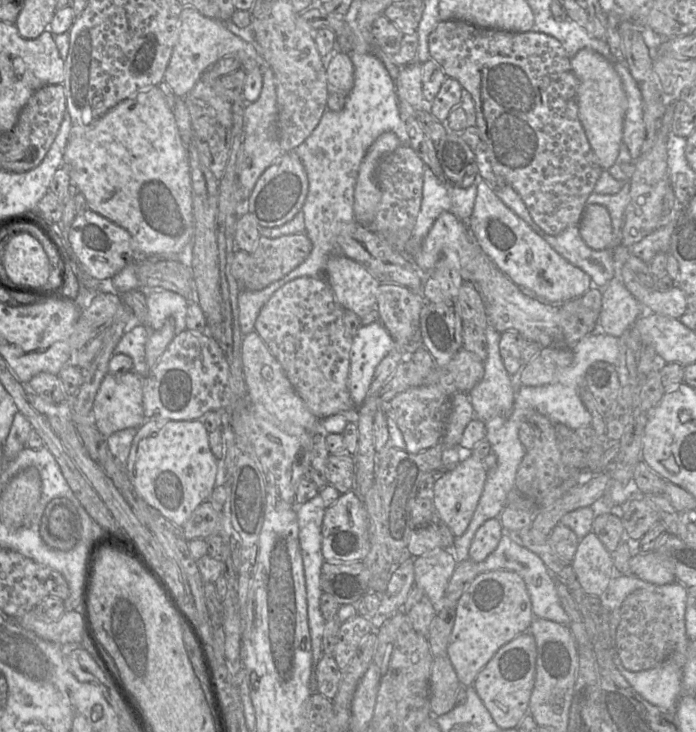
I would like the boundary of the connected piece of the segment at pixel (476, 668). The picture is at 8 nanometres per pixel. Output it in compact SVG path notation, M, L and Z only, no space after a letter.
M508 570L480 573L457 601L455 621L447 644L446 655L455 669L460 684L472 686L480 670L497 651L518 635L529 631L534 618L526 584L517 573Z

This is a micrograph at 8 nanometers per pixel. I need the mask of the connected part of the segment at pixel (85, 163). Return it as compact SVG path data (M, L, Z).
M158 86L148 87L120 102L90 126L72 126L64 154L63 165L67 167L71 183L85 196L89 209L126 229L131 235L132 244L136 253L140 253L146 257L176 257L187 244L193 241L194 215L188 151L179 134L173 113L168 107L165 97Z

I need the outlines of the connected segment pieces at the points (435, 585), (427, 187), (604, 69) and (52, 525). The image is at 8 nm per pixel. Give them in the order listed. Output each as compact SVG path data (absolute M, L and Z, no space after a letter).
M438 549L414 557L414 586L420 588L438 608L442 603L448 582L459 564L452 550Z
M425 164L421 208L416 219L413 234L406 245L406 250L404 252L406 256L411 258L420 249L424 238L430 231L437 217L442 212L450 212L460 220L468 221L473 211L475 198L477 194L477 186L478 185L472 184L468 188L457 187L448 181L439 179L437 176L434 175L432 170Z
M581 49L570 60L573 73L578 80L576 102L579 120L600 166L608 170L619 154L628 105L621 78L612 62L591 49Z
M64 497L52 499L45 508L39 532L49 548L73 549L80 542L82 533L81 519L74 504Z

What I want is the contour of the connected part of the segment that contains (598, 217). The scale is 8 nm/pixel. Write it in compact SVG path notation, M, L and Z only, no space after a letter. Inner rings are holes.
M598 204L587 206L578 227L583 241L590 248L604 250L610 247L612 221L604 206Z

